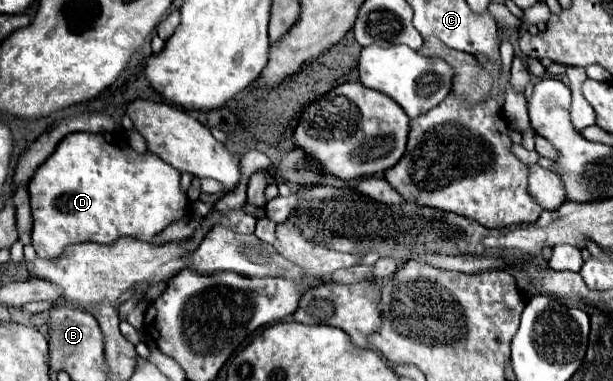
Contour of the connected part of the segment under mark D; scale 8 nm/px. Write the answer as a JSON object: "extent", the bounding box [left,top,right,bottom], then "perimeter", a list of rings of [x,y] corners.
{"extent":[28,133,188,259],"perimeter":[[[74,133],[62,139],[58,151],[30,179],[28,191],[34,215],[34,249],[42,259],[56,259],[72,243],[112,245],[120,237],[152,242],[170,223],[188,215],[188,197],[180,187],[180,171],[164,163],[156,153],[136,153],[126,141],[116,141],[110,135]]]}

